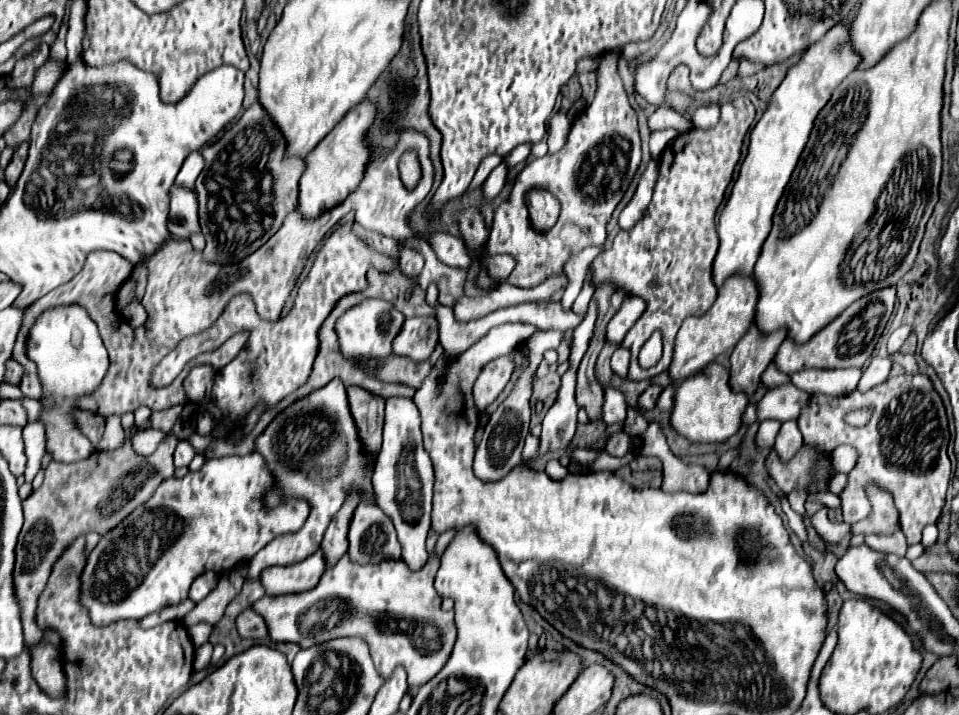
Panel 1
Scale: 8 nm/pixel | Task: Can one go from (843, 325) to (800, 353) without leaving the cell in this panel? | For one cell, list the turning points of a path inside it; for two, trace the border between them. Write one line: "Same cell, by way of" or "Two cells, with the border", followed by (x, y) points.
Same cell, by way of (821, 336)

